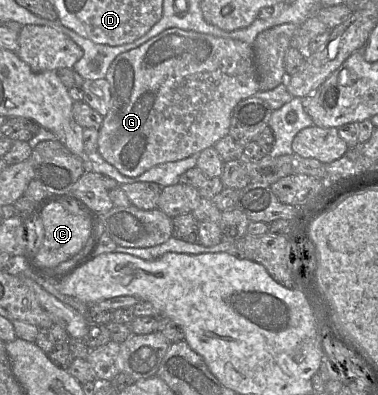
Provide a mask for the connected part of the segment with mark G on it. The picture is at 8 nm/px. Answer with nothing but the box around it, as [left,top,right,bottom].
[97,28,259,177]

